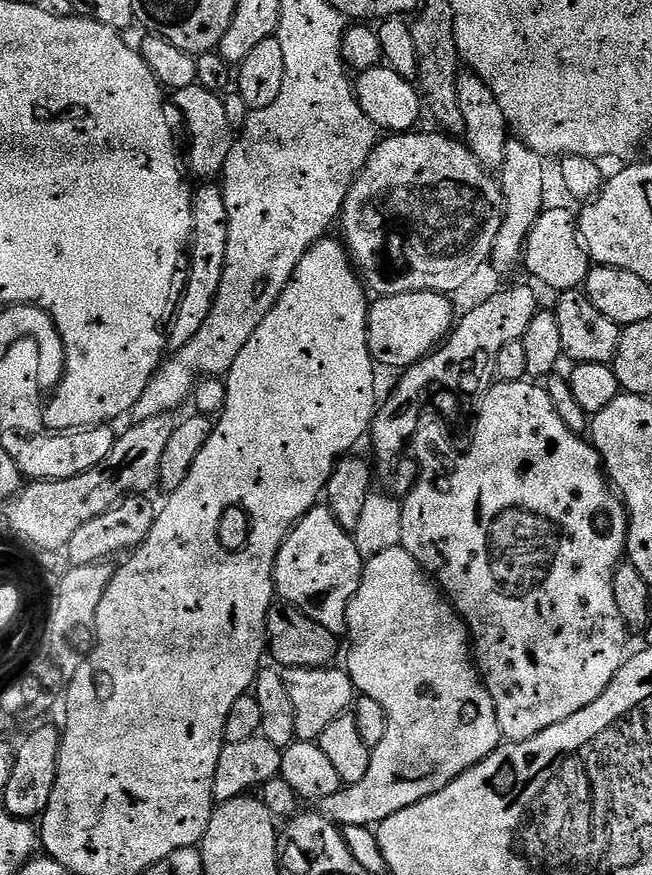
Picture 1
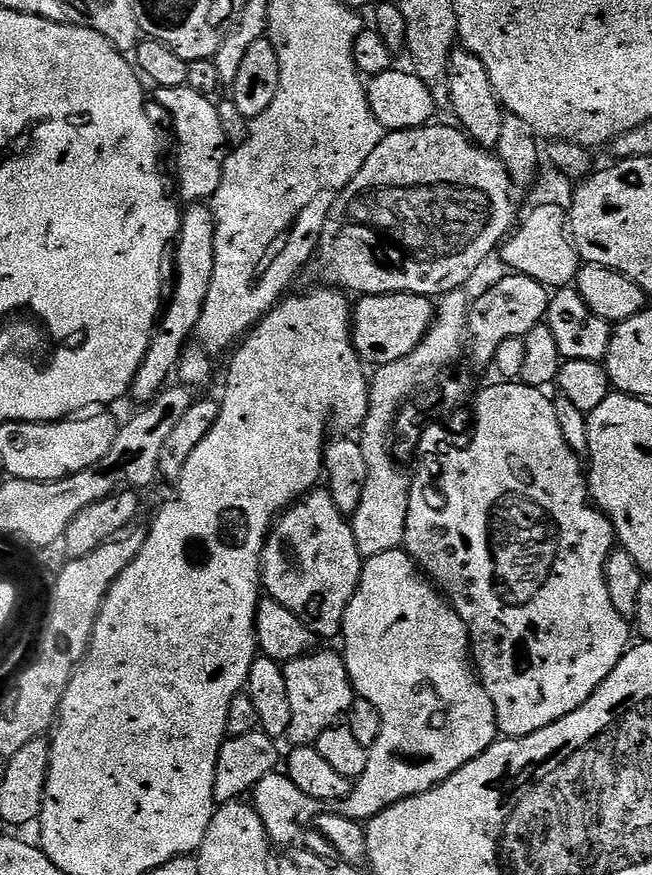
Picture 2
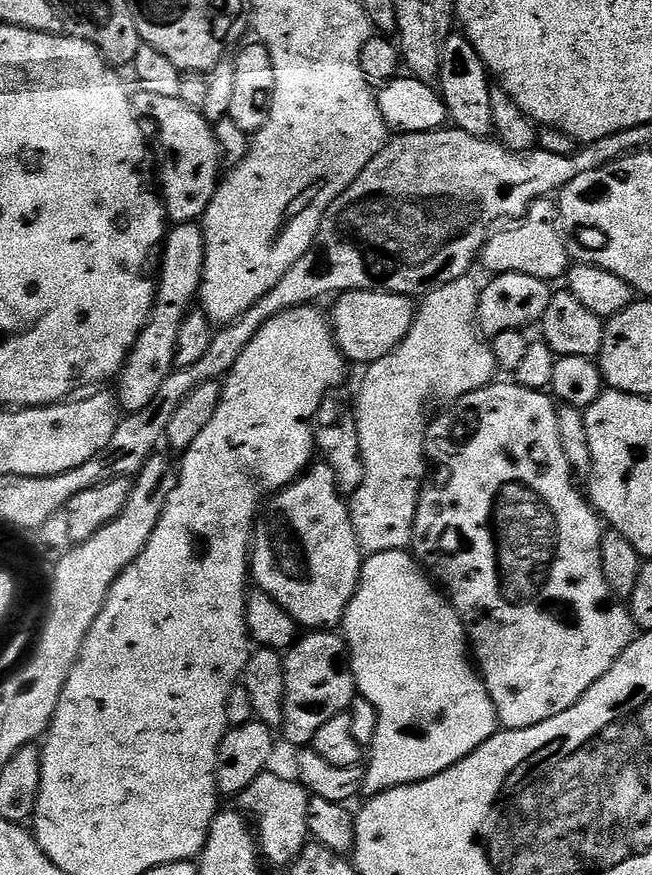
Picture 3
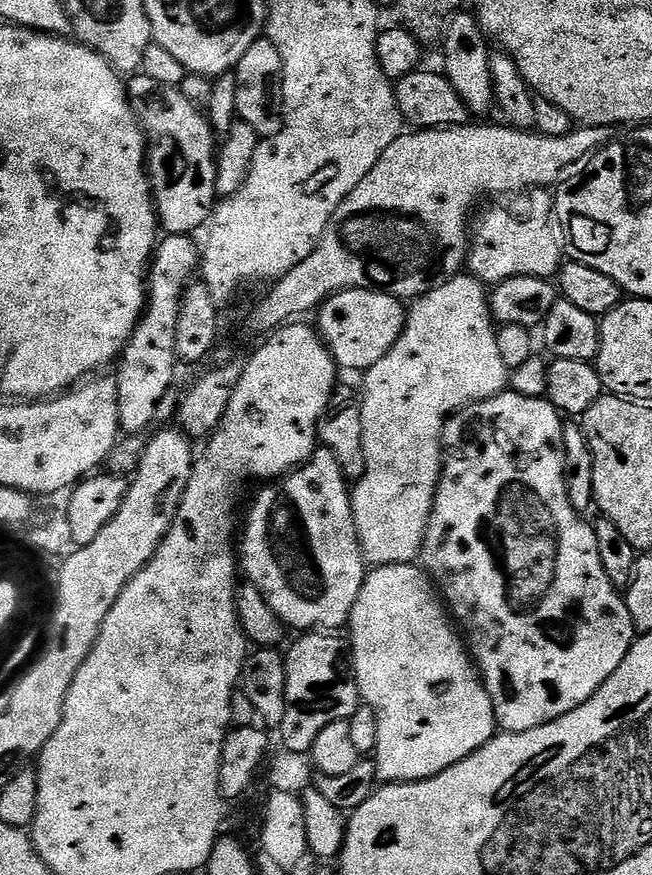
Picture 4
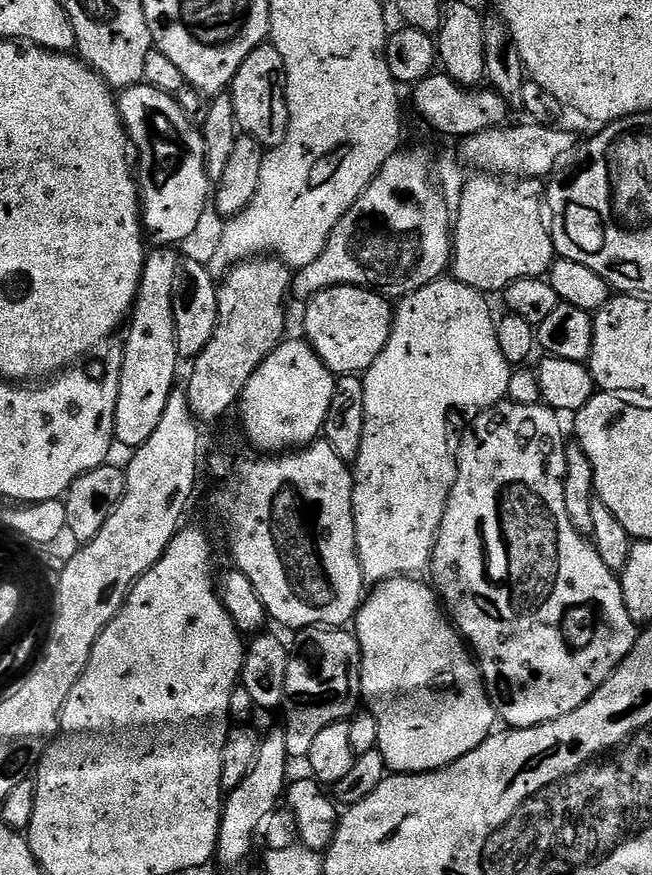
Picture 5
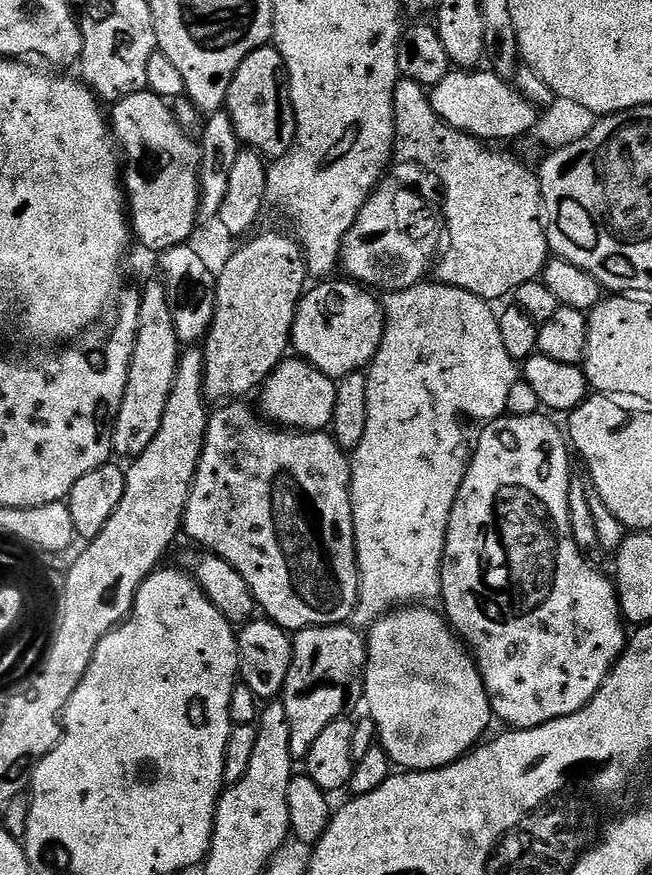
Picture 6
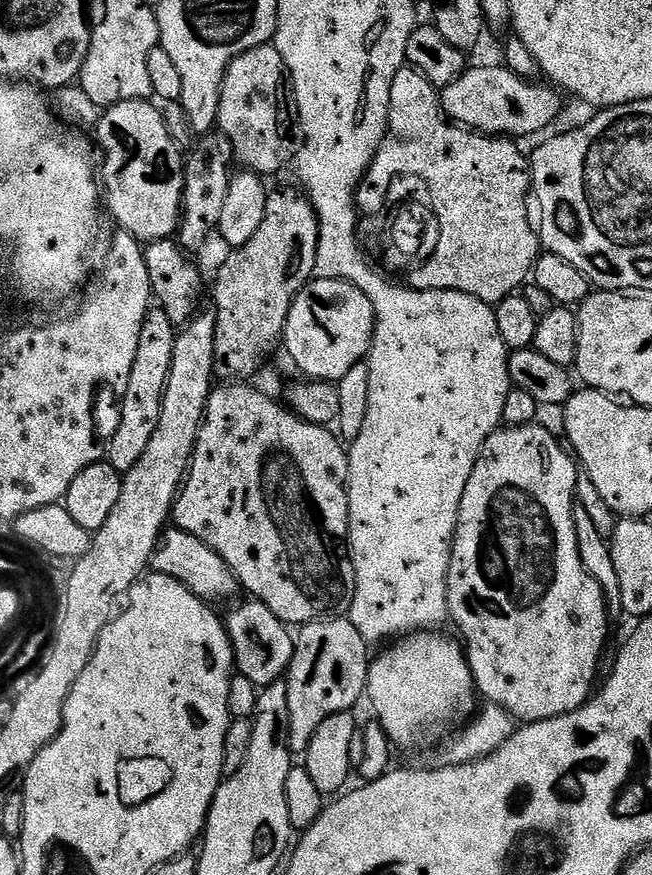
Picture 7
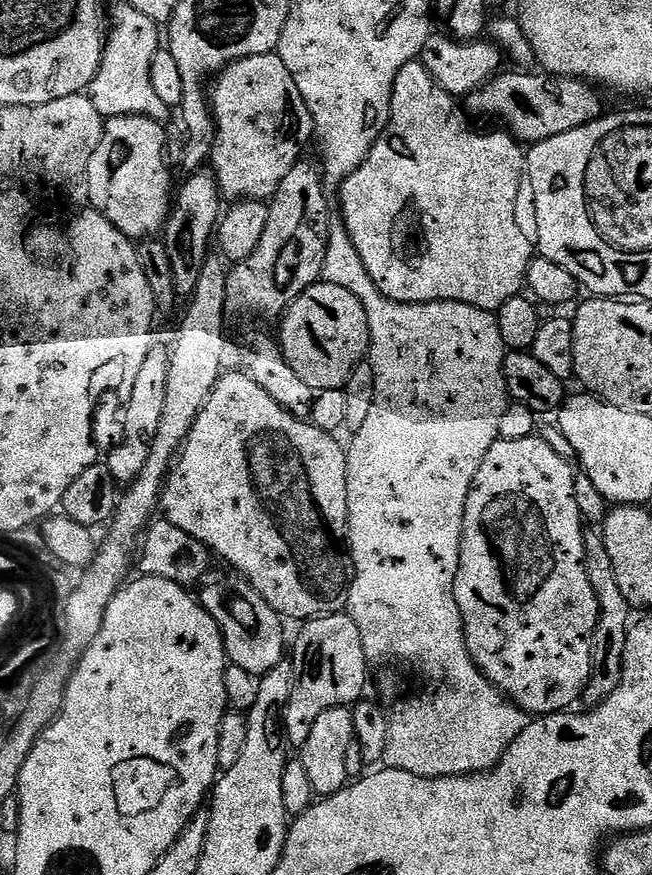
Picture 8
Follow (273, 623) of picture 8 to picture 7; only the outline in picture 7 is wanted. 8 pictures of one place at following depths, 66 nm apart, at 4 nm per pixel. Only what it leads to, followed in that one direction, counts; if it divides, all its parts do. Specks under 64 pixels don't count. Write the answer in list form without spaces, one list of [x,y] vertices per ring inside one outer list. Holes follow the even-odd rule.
[[[249,599],[247,603],[226,616],[226,627],[232,640],[232,652],[236,655],[235,671],[263,690],[287,673],[292,661],[294,636],[260,601]]]

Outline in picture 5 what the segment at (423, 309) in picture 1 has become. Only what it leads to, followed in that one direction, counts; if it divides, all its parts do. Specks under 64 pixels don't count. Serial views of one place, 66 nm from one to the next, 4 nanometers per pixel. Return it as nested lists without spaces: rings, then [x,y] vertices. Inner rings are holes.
[[[343,284],[319,292],[307,301],[305,308],[308,309],[304,312],[303,335],[320,361],[337,377],[367,372],[374,358],[384,352],[390,338],[394,308],[380,293]]]

